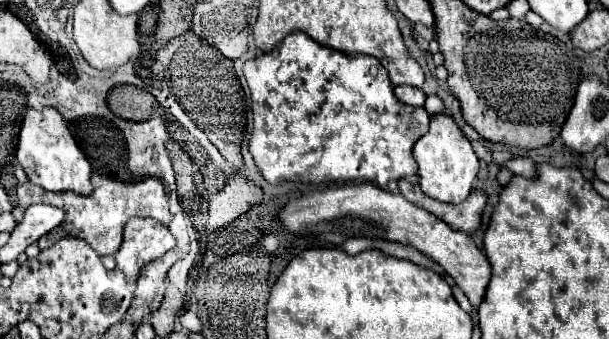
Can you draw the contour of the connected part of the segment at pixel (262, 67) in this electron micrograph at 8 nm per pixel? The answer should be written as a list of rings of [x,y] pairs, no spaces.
[[[294,31],[288,37],[284,37],[284,41],[280,41],[270,53],[262,53],[254,59],[248,59],[244,63],[244,77],[248,81],[250,95],[252,95],[252,119],[254,119],[254,131],[252,131],[252,139],[248,143],[248,151],[252,153],[256,167],[260,169],[260,173],[264,175],[264,179],[268,183],[276,185],[278,181],[294,181],[294,177],[296,177],[298,181],[314,183],[314,185],[326,183],[326,181],[328,183],[370,181],[384,189],[390,181],[398,181],[398,179],[416,175],[416,161],[412,157],[412,147],[418,141],[418,137],[422,137],[428,131],[430,115],[426,113],[424,107],[412,107],[394,97],[392,83],[388,79],[388,71],[380,65],[378,59],[374,59],[370,55],[346,55],[346,53],[338,53],[334,49],[326,49],[324,45],[318,45],[316,41],[306,37],[306,33]]]

